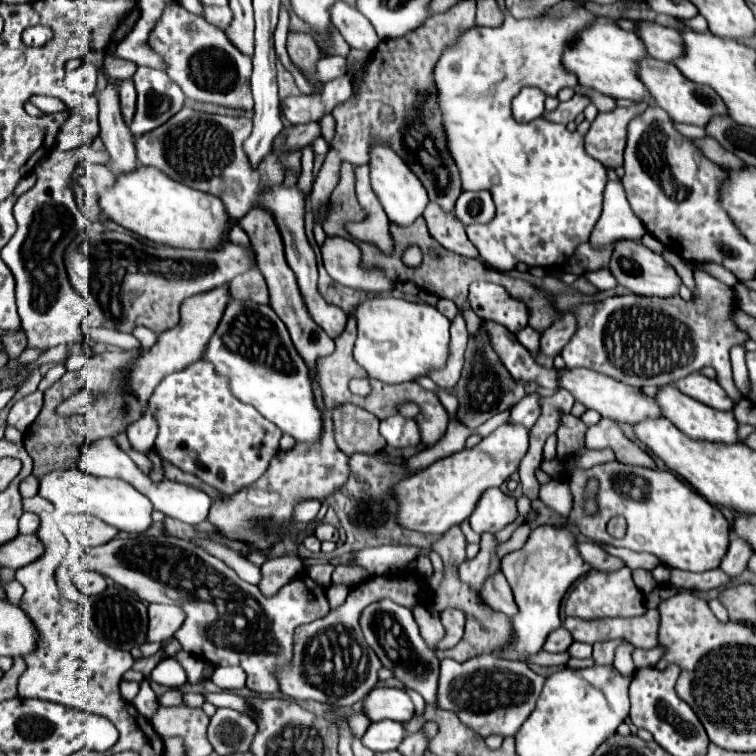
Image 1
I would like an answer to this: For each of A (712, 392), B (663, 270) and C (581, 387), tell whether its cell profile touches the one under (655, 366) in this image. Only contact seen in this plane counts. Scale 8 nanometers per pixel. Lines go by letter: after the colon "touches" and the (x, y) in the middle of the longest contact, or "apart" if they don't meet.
A: touches (725, 391)
B: touches (653, 295)
C: touches (604, 374)

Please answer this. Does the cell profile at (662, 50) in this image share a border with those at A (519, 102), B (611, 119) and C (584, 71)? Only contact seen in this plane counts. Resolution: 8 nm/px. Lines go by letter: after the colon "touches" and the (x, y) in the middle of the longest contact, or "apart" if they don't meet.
A: apart
B: apart
C: touches (642, 42)

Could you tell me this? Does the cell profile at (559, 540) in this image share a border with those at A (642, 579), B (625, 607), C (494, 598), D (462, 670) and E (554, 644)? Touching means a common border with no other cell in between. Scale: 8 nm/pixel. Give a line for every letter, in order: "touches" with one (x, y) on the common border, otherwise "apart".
A: apart
B: touches (577, 579)
C: touches (511, 591)
D: touches (509, 658)
E: touches (548, 635)

